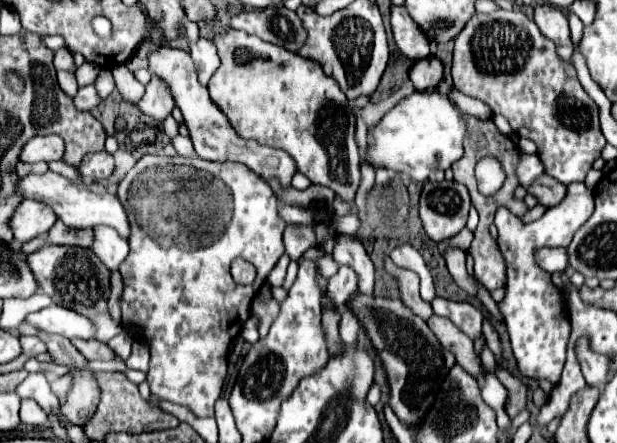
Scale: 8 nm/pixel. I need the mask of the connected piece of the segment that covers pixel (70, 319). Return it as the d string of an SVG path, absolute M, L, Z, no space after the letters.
M49 305L47 309L29 313L27 321L45 333L63 335L67 339L73 337L95 339L95 331L97 331L97 327L85 315L79 315L77 311L59 305Z

